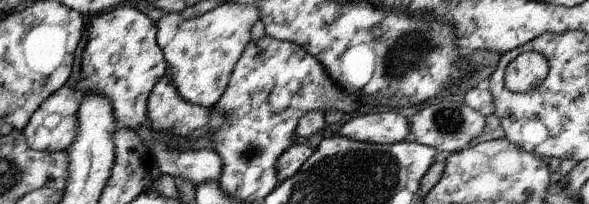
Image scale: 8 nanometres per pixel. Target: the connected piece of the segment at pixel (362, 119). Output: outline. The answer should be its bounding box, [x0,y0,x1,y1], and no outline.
[337,113,410,144]

